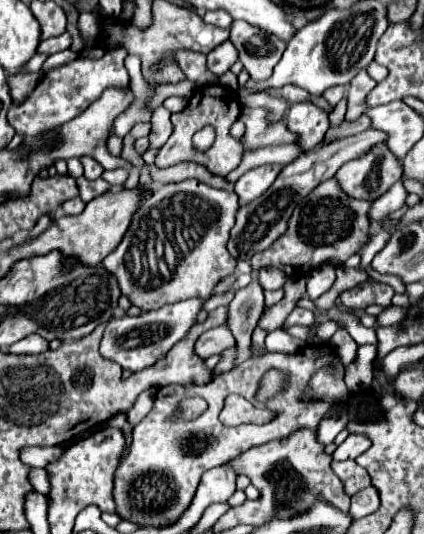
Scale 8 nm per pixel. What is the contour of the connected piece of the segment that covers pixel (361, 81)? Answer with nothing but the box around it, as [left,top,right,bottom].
[346,70,376,120]

